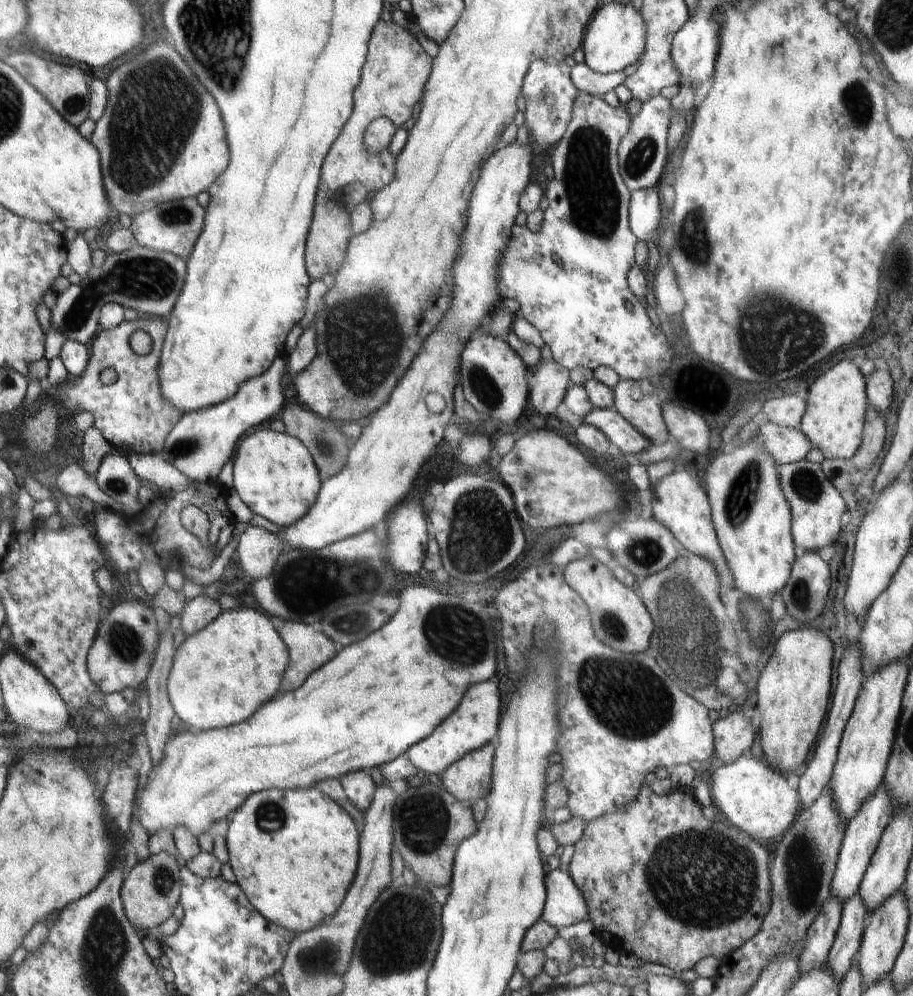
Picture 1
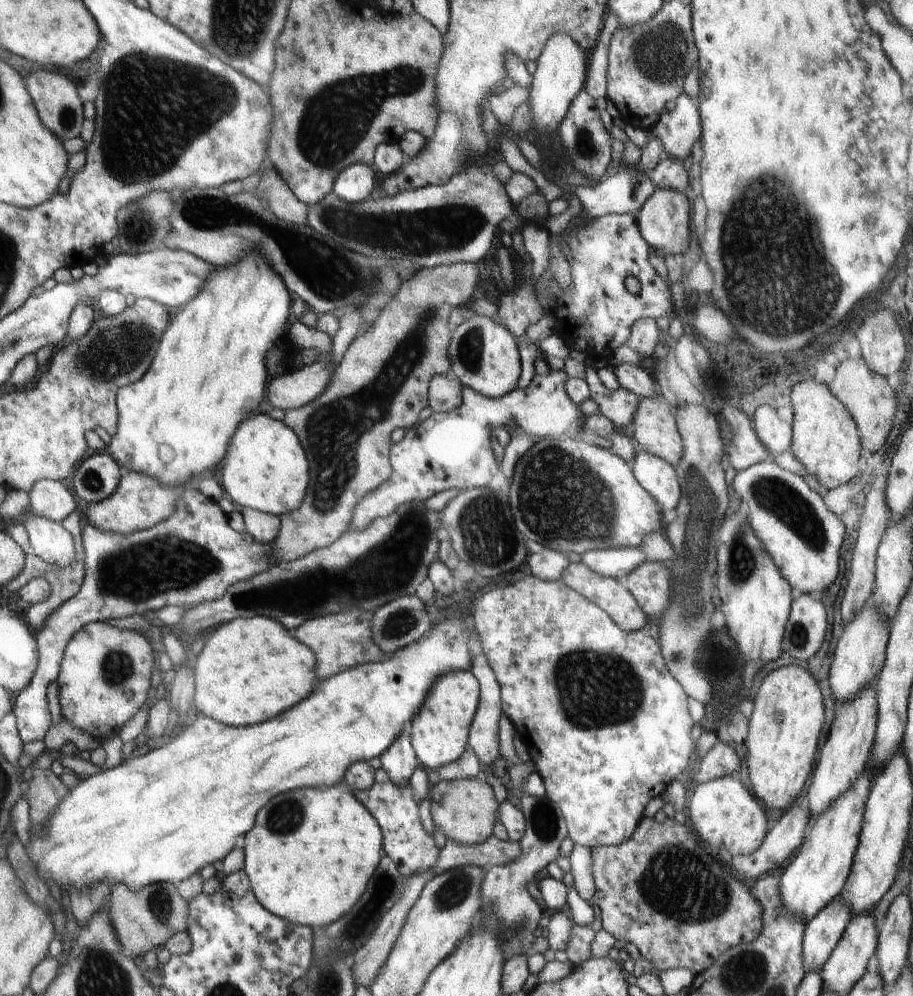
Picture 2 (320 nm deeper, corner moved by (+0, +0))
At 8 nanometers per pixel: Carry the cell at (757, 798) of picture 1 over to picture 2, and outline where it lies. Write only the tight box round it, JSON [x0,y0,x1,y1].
[686,776,766,856]

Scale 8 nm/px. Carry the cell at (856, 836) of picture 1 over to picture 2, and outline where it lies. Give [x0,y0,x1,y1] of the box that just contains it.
[803,896,851,974]

